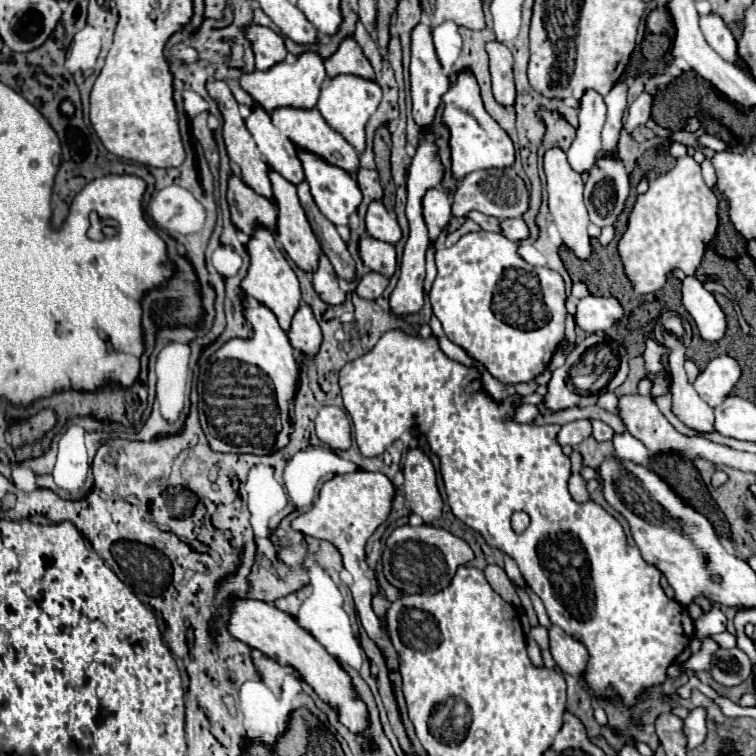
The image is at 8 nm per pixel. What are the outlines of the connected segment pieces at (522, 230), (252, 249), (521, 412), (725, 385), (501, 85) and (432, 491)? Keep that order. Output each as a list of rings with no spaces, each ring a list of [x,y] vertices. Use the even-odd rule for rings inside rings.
[[[523,218],[503,220],[501,228],[503,228],[503,236],[507,236],[513,242],[521,242],[521,240],[529,238],[529,228],[527,228],[527,224],[525,224]]]
[[[265,228],[255,230],[255,234],[251,236],[251,240],[247,244],[247,252],[251,256],[251,266],[249,266],[249,272],[241,284],[241,290],[245,292],[247,298],[257,300],[259,304],[267,306],[277,316],[281,328],[285,332],[289,332],[291,320],[301,306],[301,290],[299,290],[299,280],[297,280],[295,272],[291,270],[289,262],[285,260],[285,256],[277,248],[275,236]]]
[[[523,404],[523,406],[515,412],[515,420],[519,420],[519,422],[531,422],[531,420],[537,418],[537,414],[539,414],[537,406],[533,406],[533,404]]]
[[[719,356],[711,360],[703,372],[699,372],[693,388],[711,408],[715,408],[731,394],[739,376],[739,364],[731,356]]]
[[[501,42],[487,44],[489,70],[493,80],[493,96],[503,106],[515,104],[515,82],[513,82],[513,54]]]
[[[415,448],[407,452],[403,464],[403,476],[405,476],[403,492],[409,510],[421,516],[425,524],[439,520],[443,510],[443,498],[437,490],[435,468],[423,450]]]

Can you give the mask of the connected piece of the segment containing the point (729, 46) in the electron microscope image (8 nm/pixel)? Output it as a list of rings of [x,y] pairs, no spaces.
[[[717,14],[701,18],[701,30],[703,30],[703,36],[705,36],[707,44],[719,56],[723,56],[723,60],[727,60],[731,64],[737,62],[737,42]]]

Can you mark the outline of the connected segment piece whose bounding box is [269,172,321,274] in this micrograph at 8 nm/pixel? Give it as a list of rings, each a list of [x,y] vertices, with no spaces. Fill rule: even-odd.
[[[269,172],[269,178],[271,178],[271,184],[273,184],[273,198],[275,198],[275,206],[279,210],[279,216],[277,216],[277,240],[281,242],[281,246],[285,248],[285,252],[291,256],[291,260],[303,270],[303,272],[315,272],[315,268],[319,266],[319,256],[321,256],[321,244],[319,240],[315,238],[309,222],[307,222],[307,216],[301,208],[301,202],[299,202],[299,196],[297,196],[297,188],[287,182],[283,176],[279,176],[277,172]]]

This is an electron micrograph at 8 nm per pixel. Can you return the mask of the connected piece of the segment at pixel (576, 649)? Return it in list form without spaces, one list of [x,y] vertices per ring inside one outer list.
[[[551,626],[549,636],[551,636],[551,654],[557,660],[557,666],[565,674],[581,676],[589,660],[587,648],[573,636],[567,636],[559,626]]]

